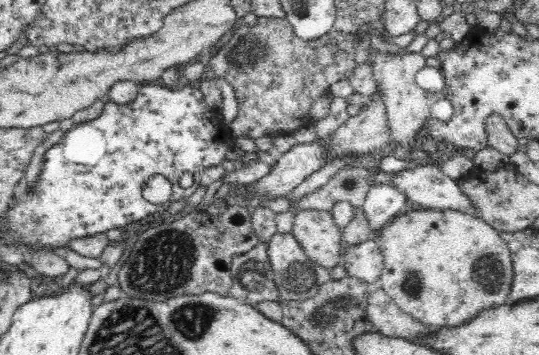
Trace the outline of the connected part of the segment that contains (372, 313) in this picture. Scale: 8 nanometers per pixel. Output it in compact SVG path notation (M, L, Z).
M383 289L368 293L364 313L376 332L390 337L412 339L412 335L434 331L404 313Z

